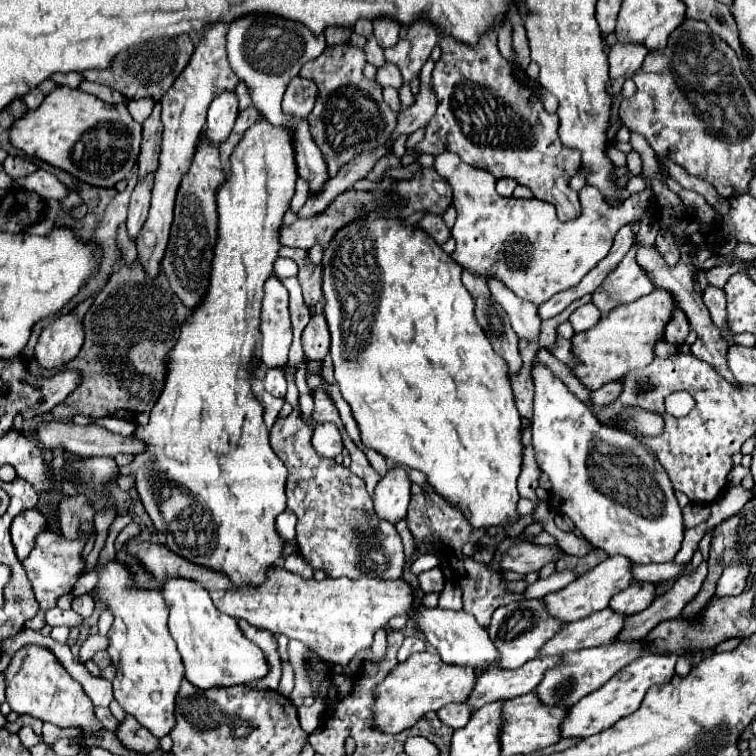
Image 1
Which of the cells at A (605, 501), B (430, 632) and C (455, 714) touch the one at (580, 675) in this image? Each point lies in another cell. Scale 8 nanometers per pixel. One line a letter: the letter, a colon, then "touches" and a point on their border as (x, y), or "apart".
A: apart
B: apart
C: apart

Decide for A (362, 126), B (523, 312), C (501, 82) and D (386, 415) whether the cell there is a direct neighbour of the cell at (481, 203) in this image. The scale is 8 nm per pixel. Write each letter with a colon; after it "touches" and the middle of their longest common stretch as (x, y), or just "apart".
A: apart
B: touches (511, 290)
C: touches (554, 207)
D: touches (456, 261)

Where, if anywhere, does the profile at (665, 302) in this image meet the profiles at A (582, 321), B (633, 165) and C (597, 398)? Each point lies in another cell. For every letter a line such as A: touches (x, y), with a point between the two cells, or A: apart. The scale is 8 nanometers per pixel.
A: touches (589, 328)
B: apart
C: touches (604, 384)

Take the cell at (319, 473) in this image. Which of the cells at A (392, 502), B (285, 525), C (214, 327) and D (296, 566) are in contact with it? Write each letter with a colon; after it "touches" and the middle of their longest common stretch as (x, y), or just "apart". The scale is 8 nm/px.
A: touches (377, 516)
B: touches (296, 519)
C: touches (283, 464)
D: touches (306, 561)

